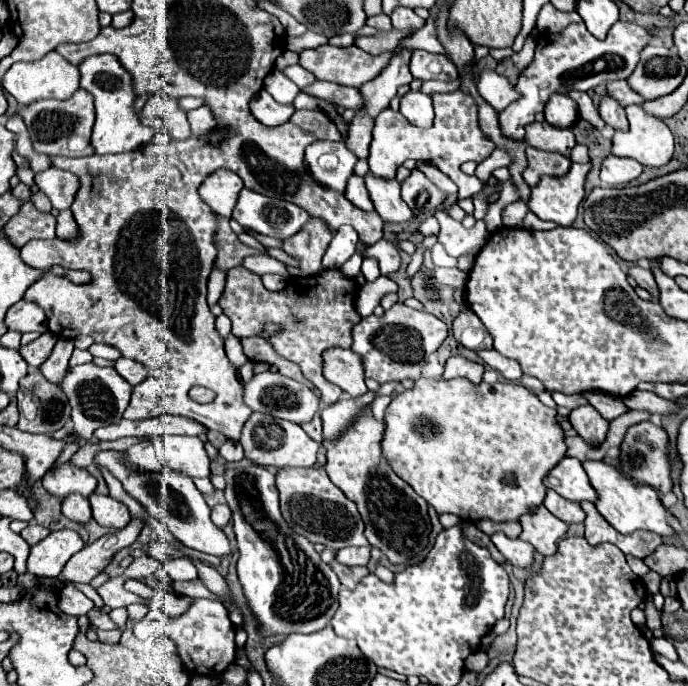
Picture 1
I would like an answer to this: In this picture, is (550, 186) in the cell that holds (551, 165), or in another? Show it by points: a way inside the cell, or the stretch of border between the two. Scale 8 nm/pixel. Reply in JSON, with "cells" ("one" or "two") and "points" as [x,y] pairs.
{"cells":"two","points":[[532,188],[536,187],[541,182],[541,179],[545,178],[546,176],[564,177],[565,175],[568,175],[569,169],[571,169],[572,162]]}

